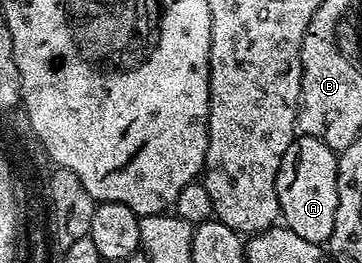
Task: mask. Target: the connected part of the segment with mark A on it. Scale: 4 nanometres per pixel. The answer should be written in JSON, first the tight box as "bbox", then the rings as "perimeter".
{"bbox":[276,137,338,243],"perimeter":[[[295,137],[288,152],[284,152],[280,160],[280,172],[276,176],[276,196],[281,221],[289,230],[296,232],[296,236],[309,242],[329,243],[332,228],[336,228],[336,204],[338,203],[338,154],[336,151],[315,138]]]}

